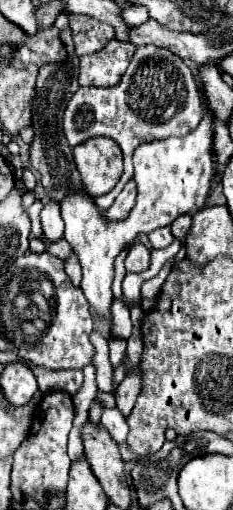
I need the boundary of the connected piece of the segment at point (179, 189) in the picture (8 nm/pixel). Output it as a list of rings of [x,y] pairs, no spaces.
[[[205,114],[205,120],[183,138],[165,138],[143,142],[137,146],[133,154],[135,176],[137,182],[137,202],[129,212],[127,220],[123,222],[107,222],[99,216],[99,208],[85,196],[67,196],[61,204],[61,216],[65,220],[65,240],[73,246],[79,256],[83,280],[81,290],[91,304],[91,308],[109,324],[113,326],[113,262],[115,256],[121,252],[125,244],[131,244],[141,232],[149,234],[155,228],[171,224],[181,214],[199,212],[205,204],[209,194],[209,182],[213,178],[213,164],[211,164],[211,126],[213,116]]]

